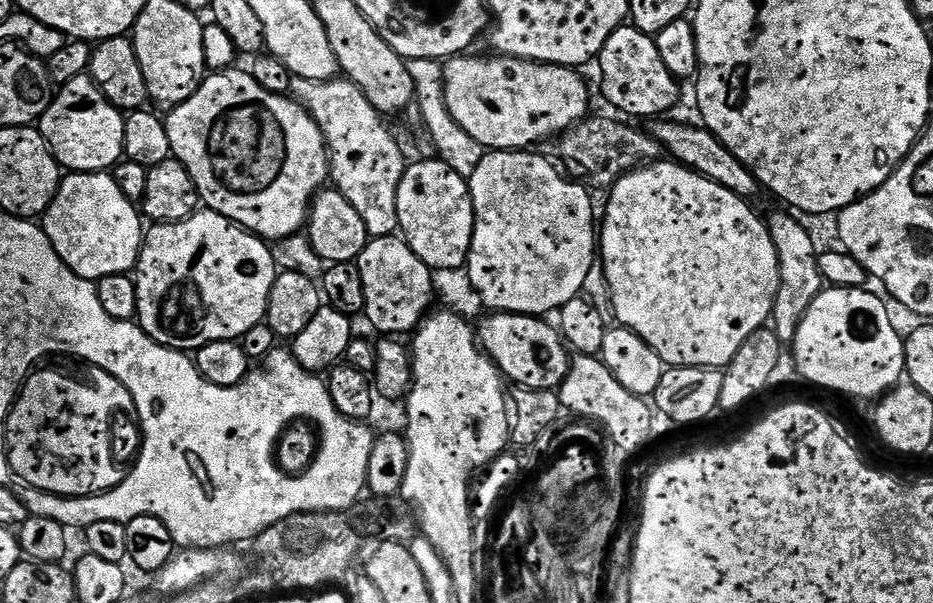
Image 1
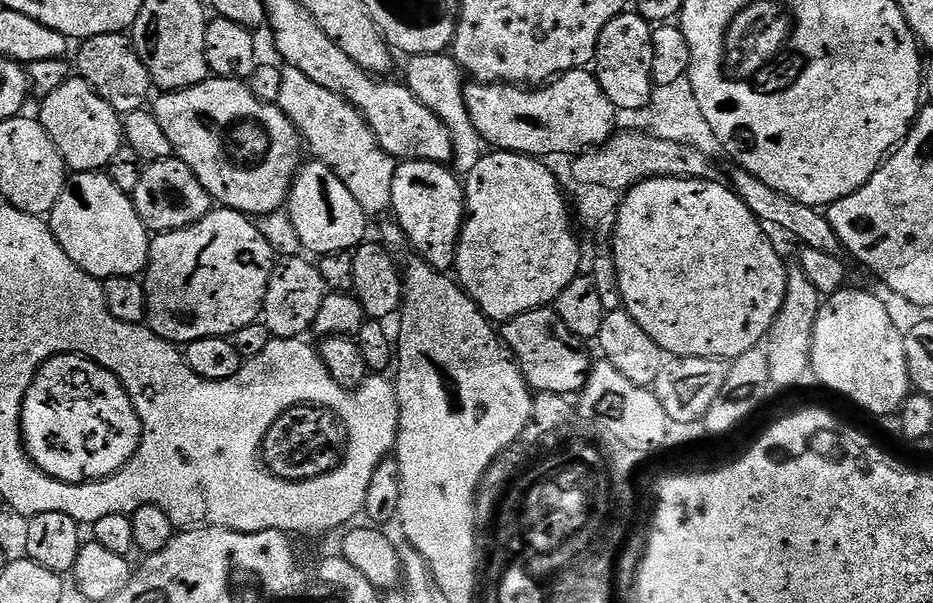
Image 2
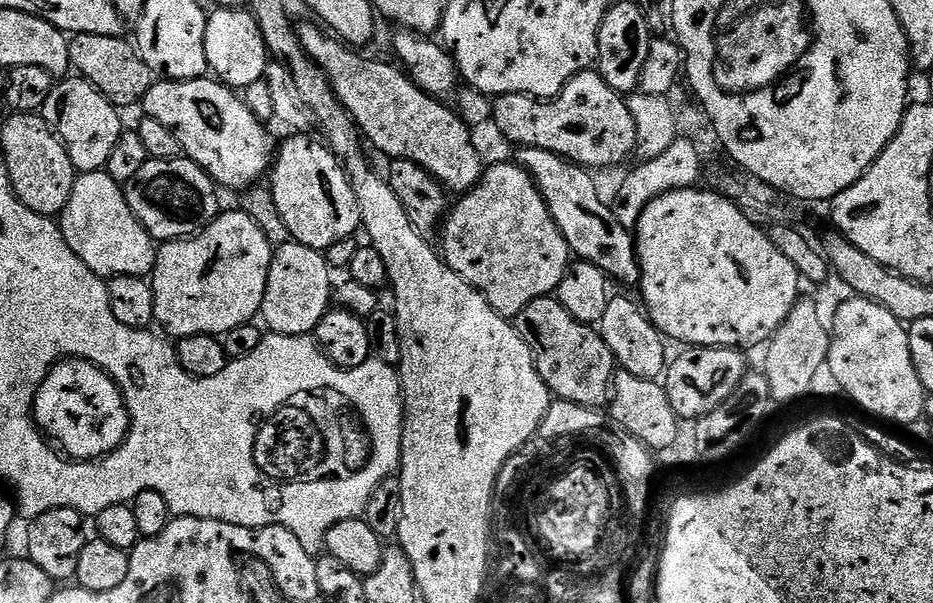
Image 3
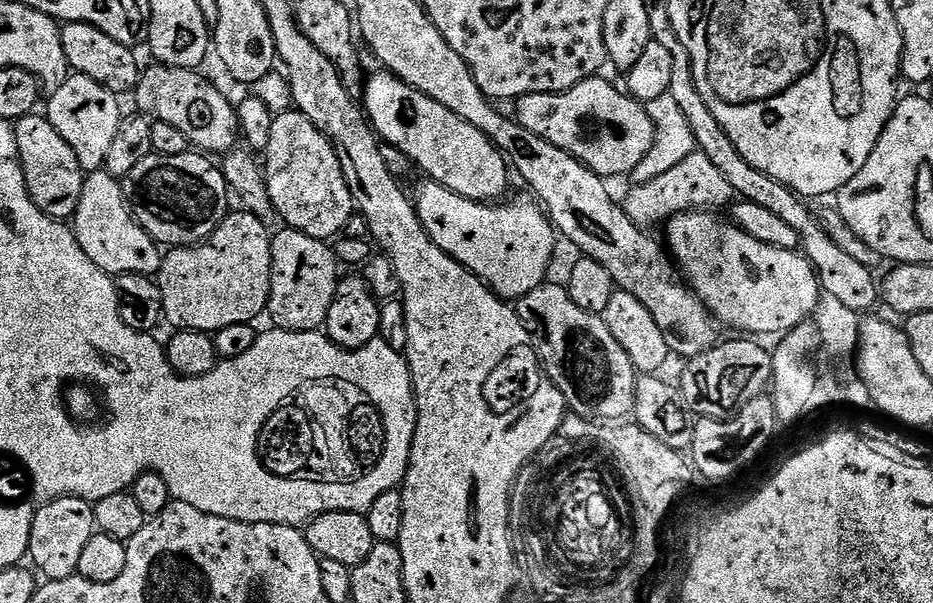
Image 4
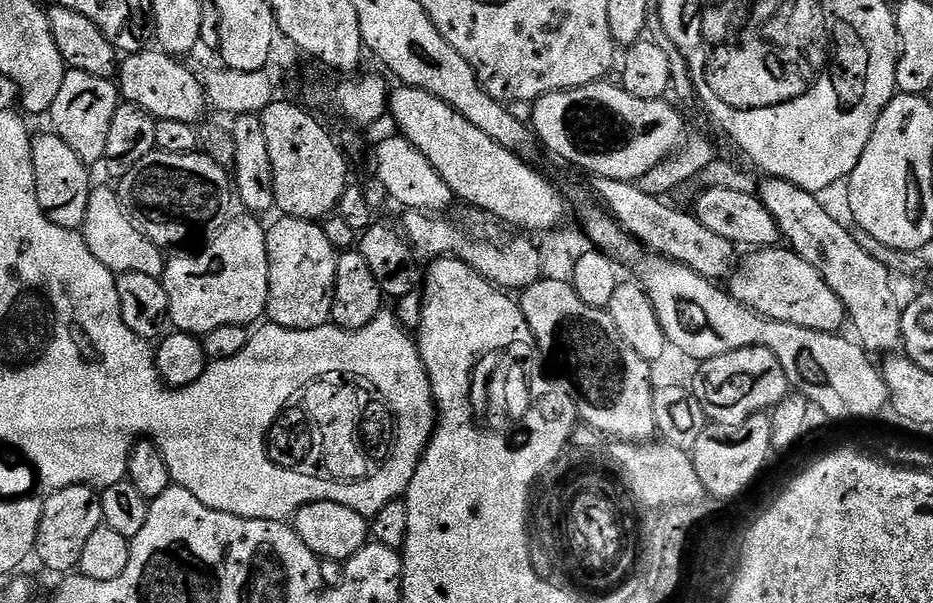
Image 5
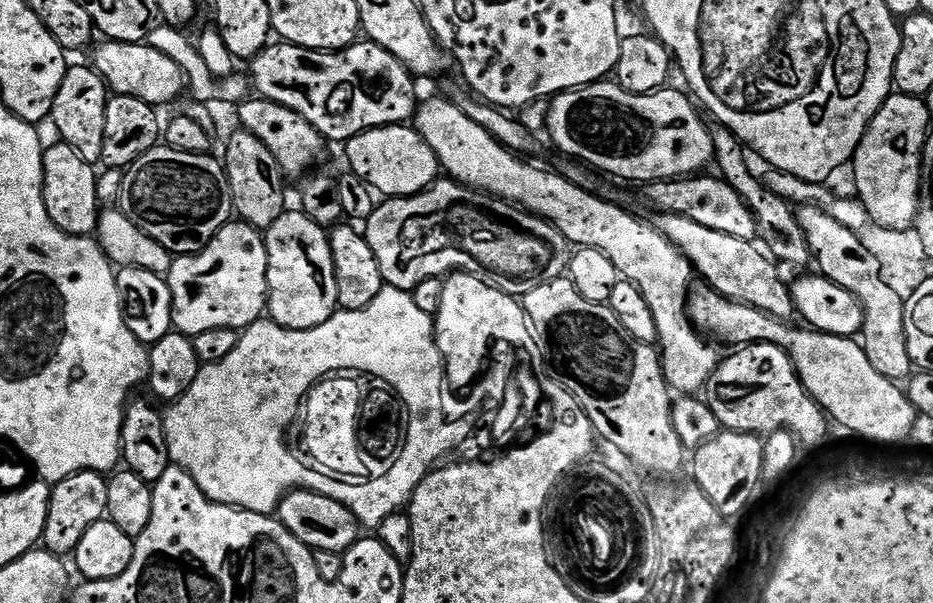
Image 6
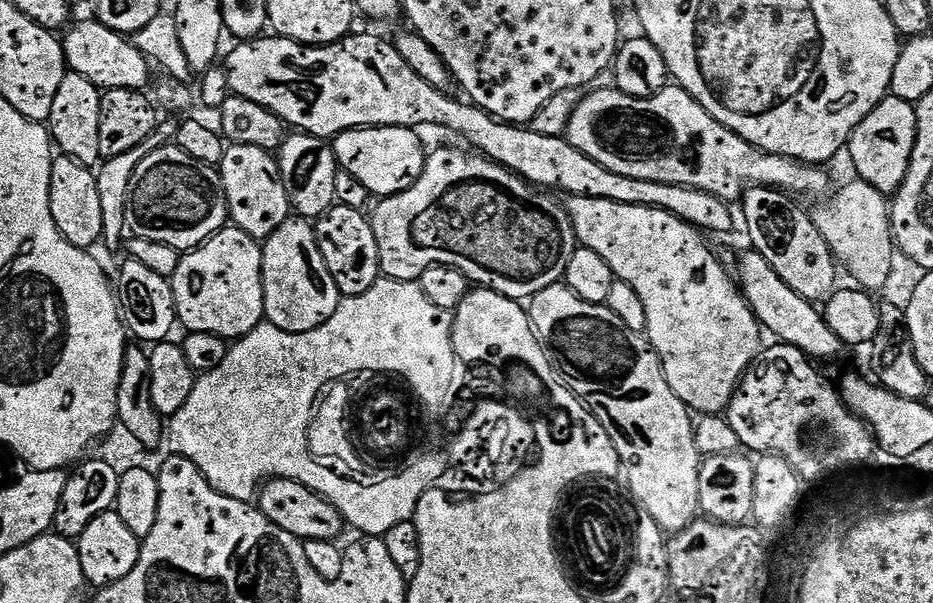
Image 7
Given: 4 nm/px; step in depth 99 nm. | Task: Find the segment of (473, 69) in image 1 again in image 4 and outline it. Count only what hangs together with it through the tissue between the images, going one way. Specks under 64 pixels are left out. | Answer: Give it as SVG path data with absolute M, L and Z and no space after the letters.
M592 76L565 92L521 96L516 101L515 120L530 134L566 150L600 176L629 175L654 142L654 122L641 101L618 94L608 78L600 79Z

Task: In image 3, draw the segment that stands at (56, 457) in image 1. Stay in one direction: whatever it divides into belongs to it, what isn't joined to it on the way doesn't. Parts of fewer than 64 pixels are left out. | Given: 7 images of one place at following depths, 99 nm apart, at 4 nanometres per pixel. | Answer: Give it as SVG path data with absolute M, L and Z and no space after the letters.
M76 357L60 361L48 372L35 394L33 420L67 457L78 462L108 456L128 436L131 424L124 395L112 377Z

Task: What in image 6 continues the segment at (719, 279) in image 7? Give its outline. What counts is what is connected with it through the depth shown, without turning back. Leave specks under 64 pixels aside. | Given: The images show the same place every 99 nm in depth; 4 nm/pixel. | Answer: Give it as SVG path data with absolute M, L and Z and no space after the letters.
M451 99L428 100L419 105L414 117L414 127L418 135L424 139L426 146L434 150L438 158L441 169L451 179L465 184L467 188L475 188L478 192L487 192L489 196L496 196L500 200L506 200L509 204L515 204L535 216L540 216L544 220L550 221L553 226L564 235L569 245L576 248L593 248L602 250L610 262L619 270L621 277L628 280L638 290L642 290L642 298L646 298L650 310L654 310L654 322L658 322L658 351L660 353L660 365L664 367L664 378L668 382L668 387L676 394L696 394L705 387L708 379L714 374L722 359L721 353L716 353L717 345L709 342L701 333L692 327L688 318L686 305L688 303L688 293L690 285L694 280L692 263L680 253L664 235L651 223L638 220L631 216L624 208L619 208L616 204L611 204L608 200L603 200L600 196L595 196L595 191L579 188L574 182L567 180L559 171L543 172L540 168L531 168L527 159L521 158L514 152L508 151L498 143L494 137L478 122L466 118L462 110L452 103Z

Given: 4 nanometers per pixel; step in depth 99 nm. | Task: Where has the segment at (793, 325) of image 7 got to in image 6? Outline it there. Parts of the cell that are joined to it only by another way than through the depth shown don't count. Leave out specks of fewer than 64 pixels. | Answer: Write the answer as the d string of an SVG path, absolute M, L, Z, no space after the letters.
M661 212L655 218L656 229L692 263L693 273L699 279L701 276L704 279L701 281L713 292L720 293L728 300L762 310L767 316L775 316L778 320L788 322L793 319L792 293L786 284L784 286L779 272L781 269L753 241L730 238L730 234L718 234L718 230L698 226L698 222L678 214Z

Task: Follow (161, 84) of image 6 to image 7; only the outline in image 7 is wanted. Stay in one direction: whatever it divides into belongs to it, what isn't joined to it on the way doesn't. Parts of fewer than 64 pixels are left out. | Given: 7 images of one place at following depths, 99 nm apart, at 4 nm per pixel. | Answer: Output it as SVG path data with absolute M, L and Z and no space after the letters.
M95 18L78 20L62 36L64 58L71 71L82 74L82 78L86 78L101 90L109 88L147 89L150 61L130 42L129 37L110 30Z

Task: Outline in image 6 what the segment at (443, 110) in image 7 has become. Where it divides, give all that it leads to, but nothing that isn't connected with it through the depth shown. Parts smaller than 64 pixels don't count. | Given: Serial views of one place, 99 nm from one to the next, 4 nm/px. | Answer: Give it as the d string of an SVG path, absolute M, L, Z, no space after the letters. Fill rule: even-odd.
M276 42L253 56L250 61L250 84L261 97L278 102L306 118L314 130L318 130L325 141L346 142L371 128L385 128L388 124L402 124L416 115L418 99L414 77L408 69L382 46L371 42L355 42L344 51L315 52L300 45ZM697 174L674 180L658 180L647 185L644 196L656 207L657 213L678 214L698 222L698 226L707 226L709 230L718 230L718 234L730 234L730 238L742 238L755 241L756 219L747 202L729 186L719 175Z

